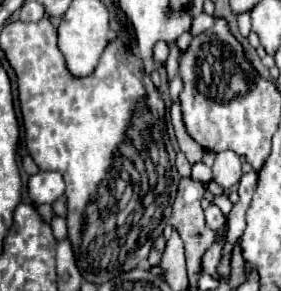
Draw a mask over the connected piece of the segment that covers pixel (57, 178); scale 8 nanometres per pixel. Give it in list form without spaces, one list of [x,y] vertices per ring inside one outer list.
[[[38,172],[28,182],[28,194],[34,204],[52,204],[64,194],[64,180],[58,172]]]

